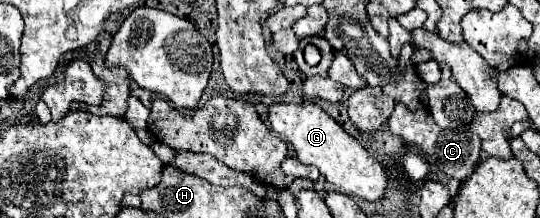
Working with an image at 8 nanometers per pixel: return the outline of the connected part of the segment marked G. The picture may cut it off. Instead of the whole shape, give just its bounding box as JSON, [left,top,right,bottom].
[269,102,387,202]

